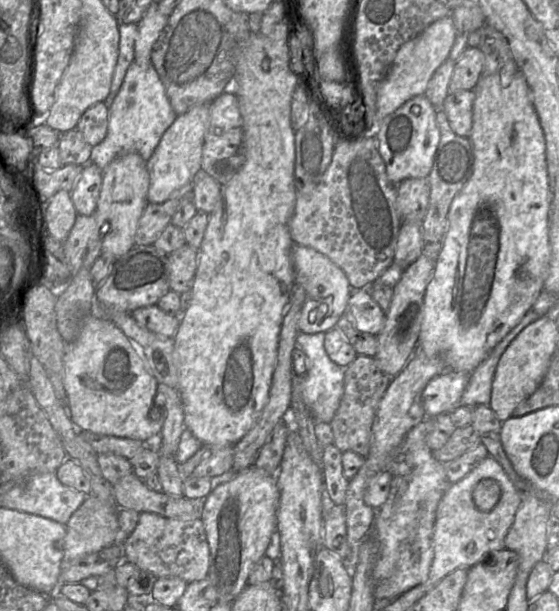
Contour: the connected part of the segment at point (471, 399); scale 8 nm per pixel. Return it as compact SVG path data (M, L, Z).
M521 321L514 327L470 373L467 386L458 406L489 405L492 393L492 382L502 354L510 343L529 325L529 321Z

